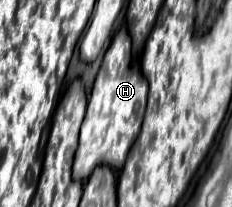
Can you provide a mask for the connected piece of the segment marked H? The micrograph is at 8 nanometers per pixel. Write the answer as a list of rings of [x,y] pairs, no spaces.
[[[123,26],[111,40],[103,56],[99,74],[93,82],[93,90],[89,94],[87,114],[81,126],[79,148],[75,152],[75,164],[73,164],[75,180],[87,180],[89,172],[93,172],[97,164],[109,164],[115,170],[123,168],[127,152],[139,134],[145,114],[145,102],[147,102],[147,80],[141,76],[133,60],[131,40],[127,28]]]

